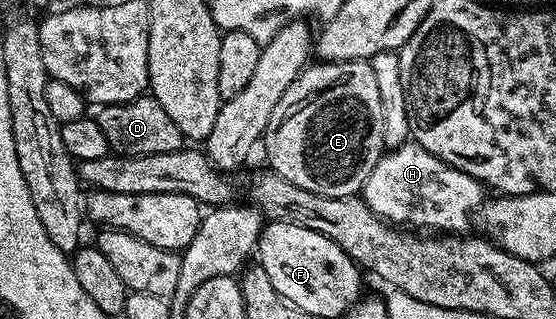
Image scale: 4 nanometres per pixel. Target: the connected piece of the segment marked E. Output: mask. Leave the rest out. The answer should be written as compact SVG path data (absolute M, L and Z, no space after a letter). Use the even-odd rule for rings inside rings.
M318 61L301 71L299 77L283 92L275 112L265 129L263 150L268 169L315 192L319 196L352 198L364 187L371 176L375 164L380 160L385 145L383 144L383 103L379 101L379 87L375 80L372 61L327 62Z

